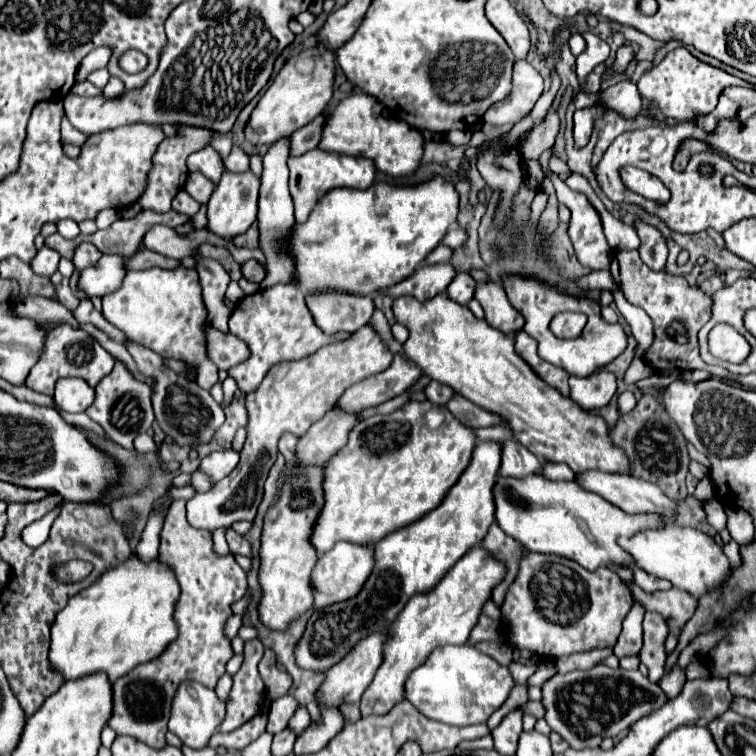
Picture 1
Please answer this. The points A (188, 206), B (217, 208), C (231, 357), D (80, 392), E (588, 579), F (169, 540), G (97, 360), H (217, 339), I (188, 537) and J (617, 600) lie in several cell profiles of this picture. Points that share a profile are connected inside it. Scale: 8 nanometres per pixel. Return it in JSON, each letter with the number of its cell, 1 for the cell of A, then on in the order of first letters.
{"A":1,"B":2,"C":3,"D":4,"E":5,"F":6,"G":7,"H":3,"I":6,"J":5}

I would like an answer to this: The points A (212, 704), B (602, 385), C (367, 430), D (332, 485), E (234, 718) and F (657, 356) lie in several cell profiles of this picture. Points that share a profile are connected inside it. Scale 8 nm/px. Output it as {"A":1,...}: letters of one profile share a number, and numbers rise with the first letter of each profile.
{"A":1,"B":2,"C":3,"D":3,"E":4,"F":5}

